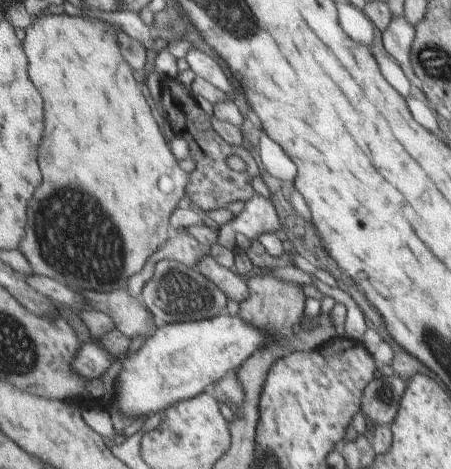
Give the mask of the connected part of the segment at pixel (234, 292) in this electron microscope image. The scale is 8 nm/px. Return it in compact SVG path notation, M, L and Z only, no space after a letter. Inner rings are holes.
M207 250L204 255L197 265L199 273L216 285L216 289L221 291L228 301L236 301L238 304L243 302L249 293L246 281L237 277L232 270L219 266Z

